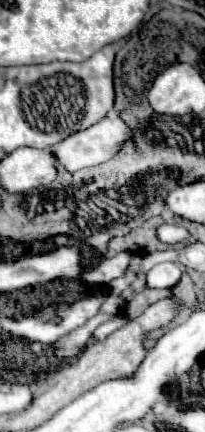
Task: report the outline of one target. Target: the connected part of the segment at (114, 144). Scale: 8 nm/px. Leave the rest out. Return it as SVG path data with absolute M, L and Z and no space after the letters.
M111 111L107 117L103 117L99 123L91 125L89 129L85 131L77 131L75 135L69 135L63 143L55 145L53 153L57 157L57 163L59 167L65 167L67 171L75 173L79 169L85 169L85 167L95 167L95 165L101 165L105 161L109 161L111 157L115 157L119 153L119 149L123 147L125 141L131 139L131 129L127 127L127 123L115 113Z

